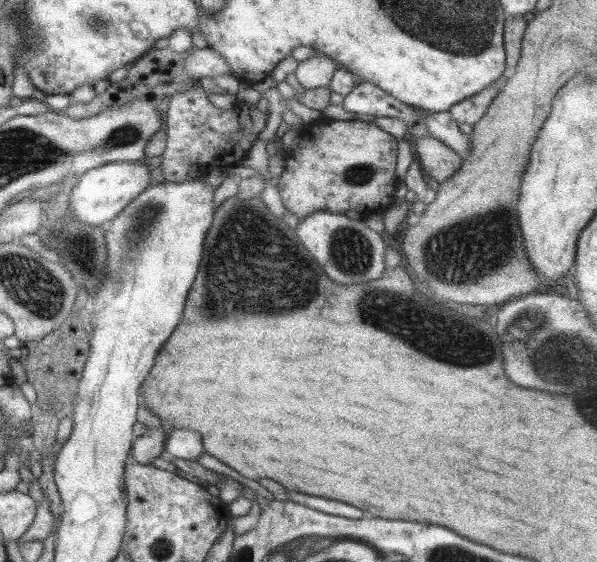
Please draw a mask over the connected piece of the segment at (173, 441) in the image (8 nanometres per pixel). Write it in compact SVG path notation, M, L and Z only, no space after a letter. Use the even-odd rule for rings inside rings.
M185 427L170 428L169 430L166 433L165 456L196 462L205 453L200 433L188 431Z

